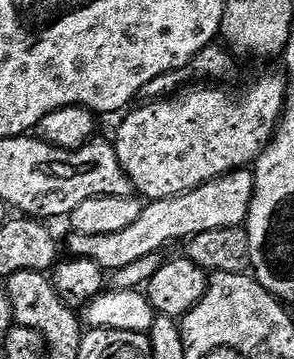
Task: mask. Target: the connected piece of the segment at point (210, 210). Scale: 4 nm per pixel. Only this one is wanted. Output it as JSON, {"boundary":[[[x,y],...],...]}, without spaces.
{"boundary":[[[253,171],[229,172],[212,182],[204,182],[204,186],[196,186],[196,190],[188,190],[172,198],[149,201],[143,207],[140,218],[136,218],[132,226],[119,230],[117,234],[80,234],[71,231],[66,244],[64,240],[64,248],[65,251],[67,248],[70,256],[92,258],[96,266],[113,274],[122,267],[131,266],[132,262],[161,253],[161,248],[174,244],[177,240],[185,242],[196,234],[208,234],[208,230],[243,227],[253,198]]]}

